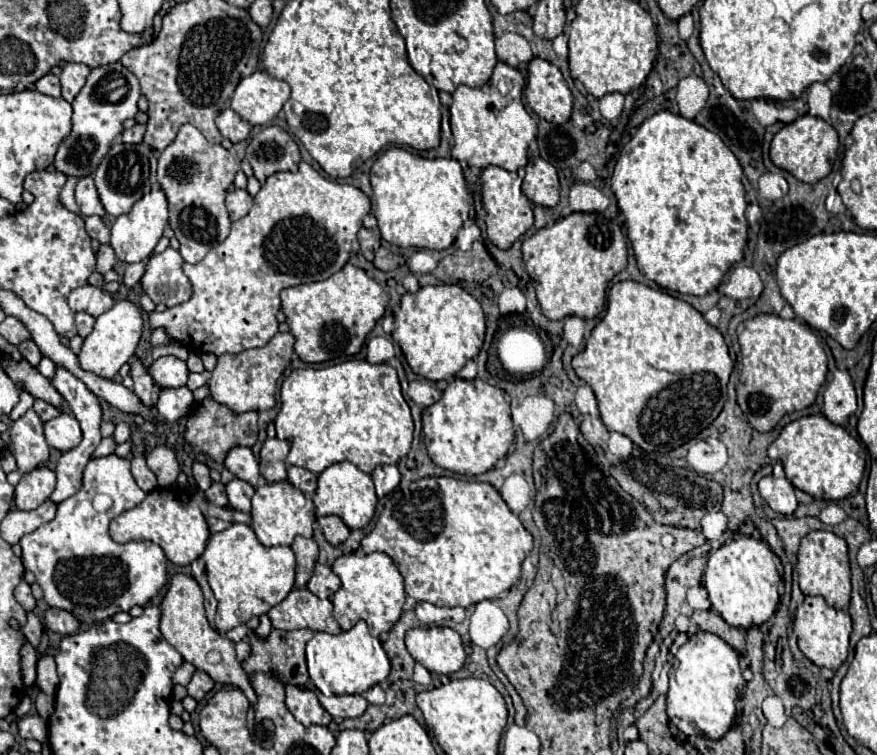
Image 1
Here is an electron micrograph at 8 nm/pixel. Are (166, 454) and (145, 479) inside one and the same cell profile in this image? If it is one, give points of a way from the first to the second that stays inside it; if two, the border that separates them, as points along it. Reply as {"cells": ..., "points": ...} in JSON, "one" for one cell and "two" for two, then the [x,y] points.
{"cells":"two","points":[[145,457],[148,468],[150,468],[150,470],[152,470],[152,472],[156,475],[156,480],[159,487]]}

